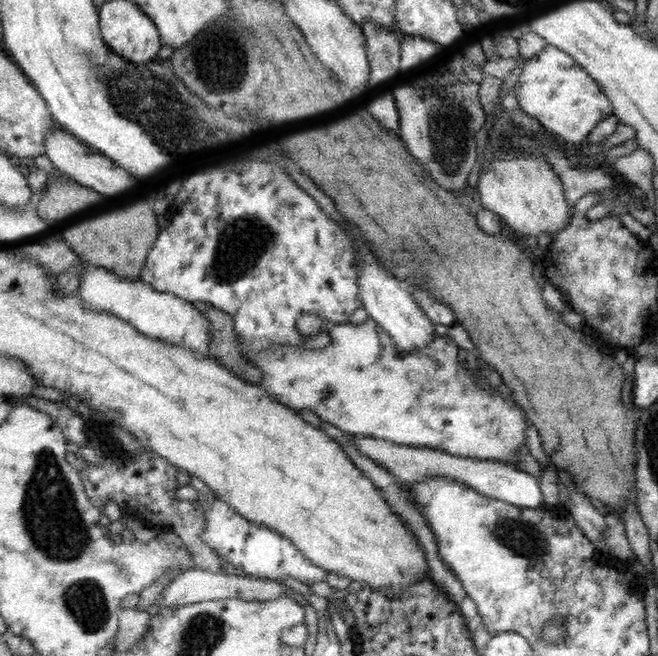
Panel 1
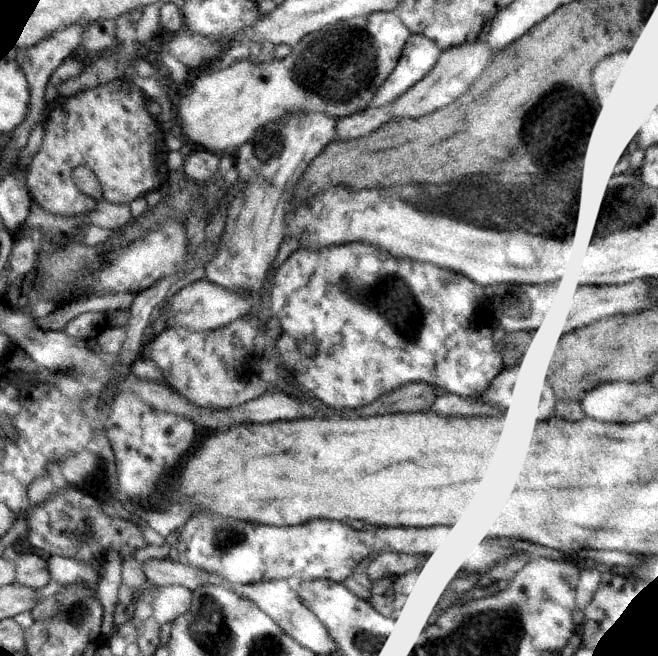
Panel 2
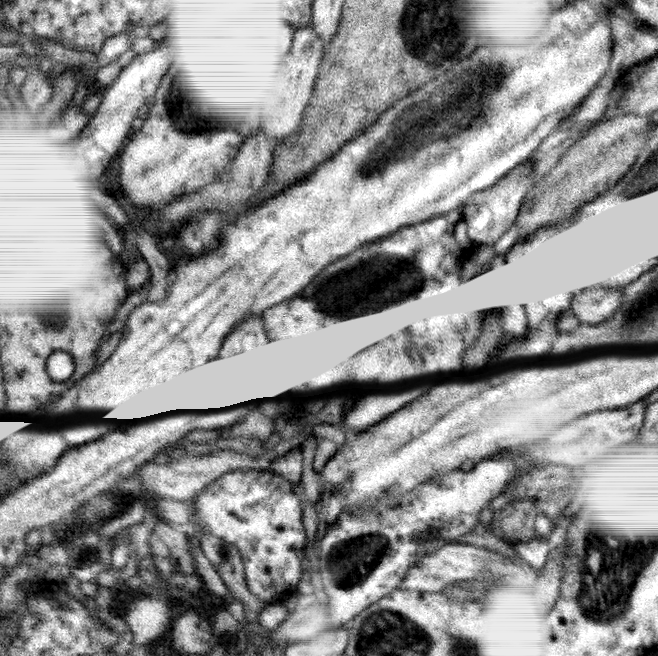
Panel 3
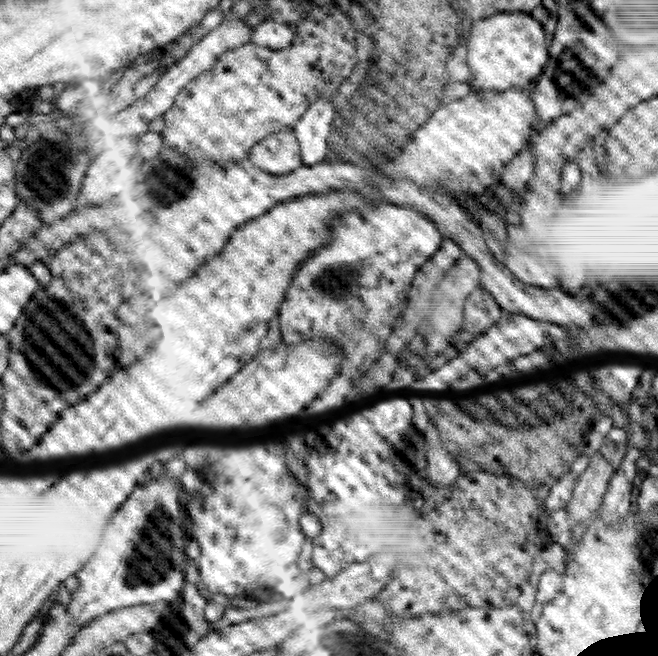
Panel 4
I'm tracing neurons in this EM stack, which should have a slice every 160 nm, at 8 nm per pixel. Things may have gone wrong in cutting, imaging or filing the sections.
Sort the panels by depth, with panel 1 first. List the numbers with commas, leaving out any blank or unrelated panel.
1, 2, 3, 4

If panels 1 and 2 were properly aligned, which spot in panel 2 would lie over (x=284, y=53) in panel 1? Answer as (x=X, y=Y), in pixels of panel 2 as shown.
(x=501, y=94)

